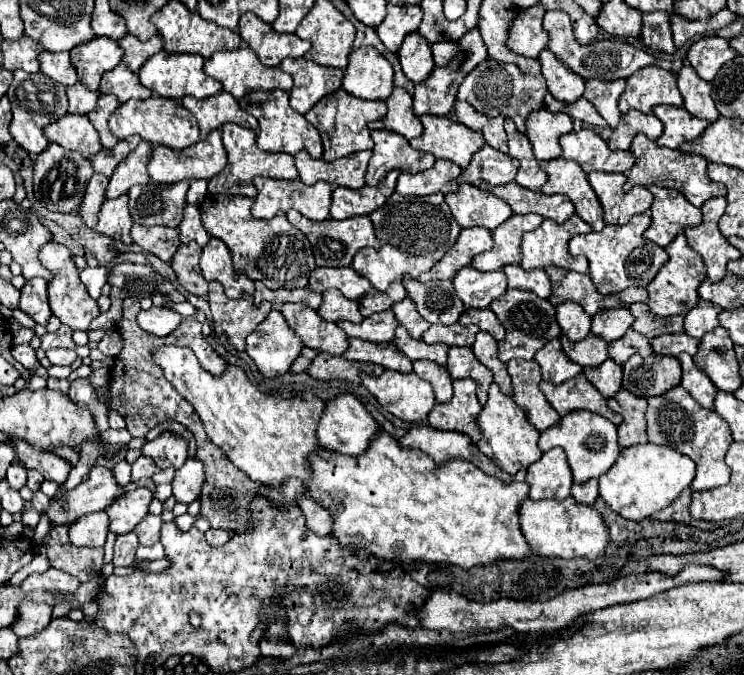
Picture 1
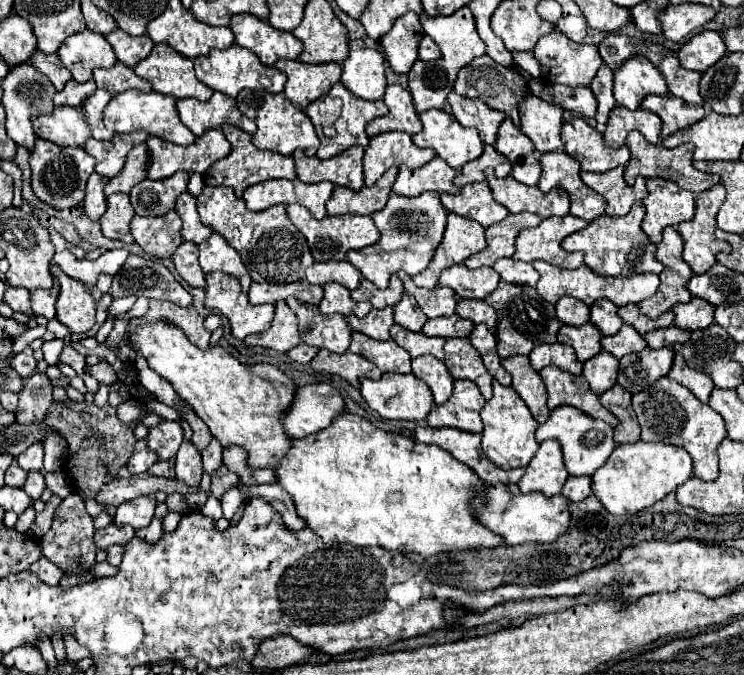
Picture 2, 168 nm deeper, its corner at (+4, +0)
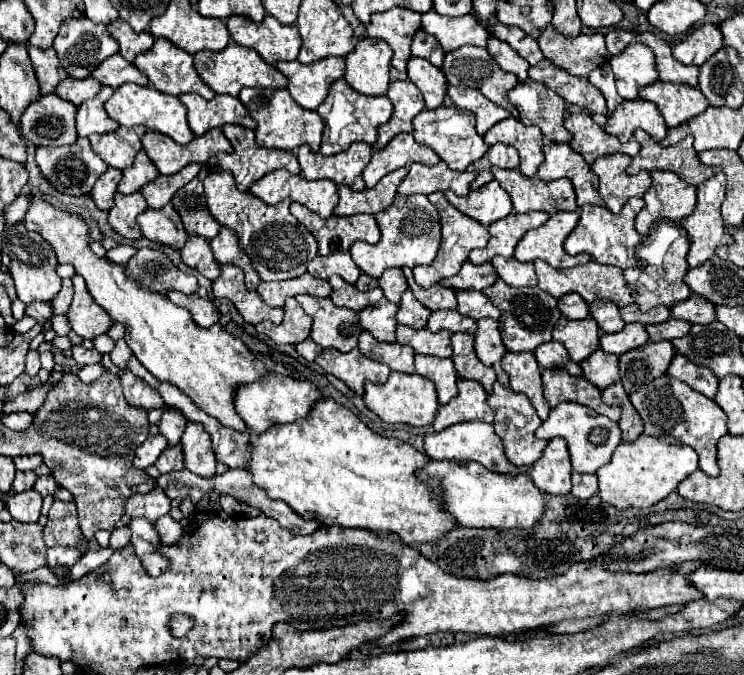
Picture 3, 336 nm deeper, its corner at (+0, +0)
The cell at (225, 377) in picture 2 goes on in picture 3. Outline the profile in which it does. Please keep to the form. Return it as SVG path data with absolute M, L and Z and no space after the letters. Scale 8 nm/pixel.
M33 195L29 197L29 209L23 223L29 231L37 231L53 247L59 263L71 263L85 279L93 299L115 321L127 327L123 339L149 373L153 373L159 381L177 385L193 399L193 403L197 403L197 407L219 419L225 427L245 433L245 423L241 423L241 417L233 411L233 391L241 383L253 383L261 375L267 375L269 369L251 355L241 339L229 335L219 323L213 327L199 327L185 307L175 305L167 295L141 289L135 279L129 279L125 275L125 265L117 265L107 257L97 257L89 247L89 227L81 215L71 215Z

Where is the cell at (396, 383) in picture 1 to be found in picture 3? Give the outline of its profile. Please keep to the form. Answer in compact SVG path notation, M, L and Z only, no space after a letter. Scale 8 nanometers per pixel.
M391 373L387 383L383 385L373 385L367 383L365 385L365 405L369 411L373 411L381 421L385 423L405 423L405 425L413 425L413 427L423 427L423 425L431 425L435 419L435 413L439 409L439 401L437 401L437 391L431 379L425 379L417 373Z

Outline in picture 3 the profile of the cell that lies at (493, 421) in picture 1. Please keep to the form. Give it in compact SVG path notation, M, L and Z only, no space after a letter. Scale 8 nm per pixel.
M495 381L493 393L487 397L487 405L495 411L495 427L501 429L499 435L501 435L507 459L517 467L533 465L541 457L543 449L547 447L547 441L541 441L535 437L535 429L541 425L541 419L539 419L535 407L531 405L531 401L525 395L515 393L509 387L503 387L499 381Z

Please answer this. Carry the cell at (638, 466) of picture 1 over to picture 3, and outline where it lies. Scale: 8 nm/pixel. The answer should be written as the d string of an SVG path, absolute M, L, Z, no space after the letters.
M639 435L631 443L621 443L613 453L611 463L597 471L599 497L617 509L651 507L675 491L677 485L697 469L697 461L695 449L673 437Z

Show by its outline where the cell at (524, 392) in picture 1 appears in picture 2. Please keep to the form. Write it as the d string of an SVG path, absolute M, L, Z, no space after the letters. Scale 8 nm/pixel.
M515 355L503 359L505 371L513 377L513 389L517 395L527 403L529 411L535 415L537 423L545 423L551 415L547 409L547 395L545 395L545 385L541 383L539 373L531 367L529 357Z

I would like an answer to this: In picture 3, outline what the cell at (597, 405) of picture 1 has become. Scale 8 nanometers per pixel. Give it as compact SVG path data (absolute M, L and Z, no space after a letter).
M543 369L543 397L545 401L555 407L563 401L581 403L613 421L619 421L621 411L619 407L609 407L601 399L601 391L589 383L585 377L573 377L561 369Z

